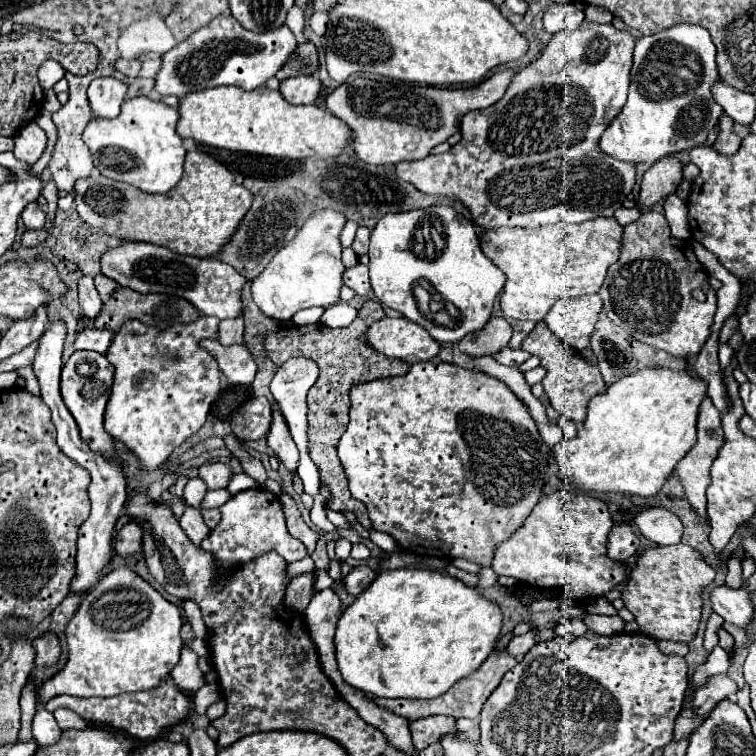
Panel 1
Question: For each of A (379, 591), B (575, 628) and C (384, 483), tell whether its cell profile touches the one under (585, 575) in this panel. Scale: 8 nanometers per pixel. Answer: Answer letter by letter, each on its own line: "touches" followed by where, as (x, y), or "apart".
A: apart
B: apart
C: touches (515, 530)

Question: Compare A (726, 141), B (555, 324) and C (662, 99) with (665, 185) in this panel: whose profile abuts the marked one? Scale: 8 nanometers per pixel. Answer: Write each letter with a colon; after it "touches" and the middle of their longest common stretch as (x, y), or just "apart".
A: apart
B: apart
C: touches (663, 157)

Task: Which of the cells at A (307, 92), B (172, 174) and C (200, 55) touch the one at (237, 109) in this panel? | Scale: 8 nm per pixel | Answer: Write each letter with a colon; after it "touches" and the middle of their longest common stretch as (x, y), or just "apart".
A: touches (293, 103)
B: touches (176, 125)
C: touches (222, 85)

